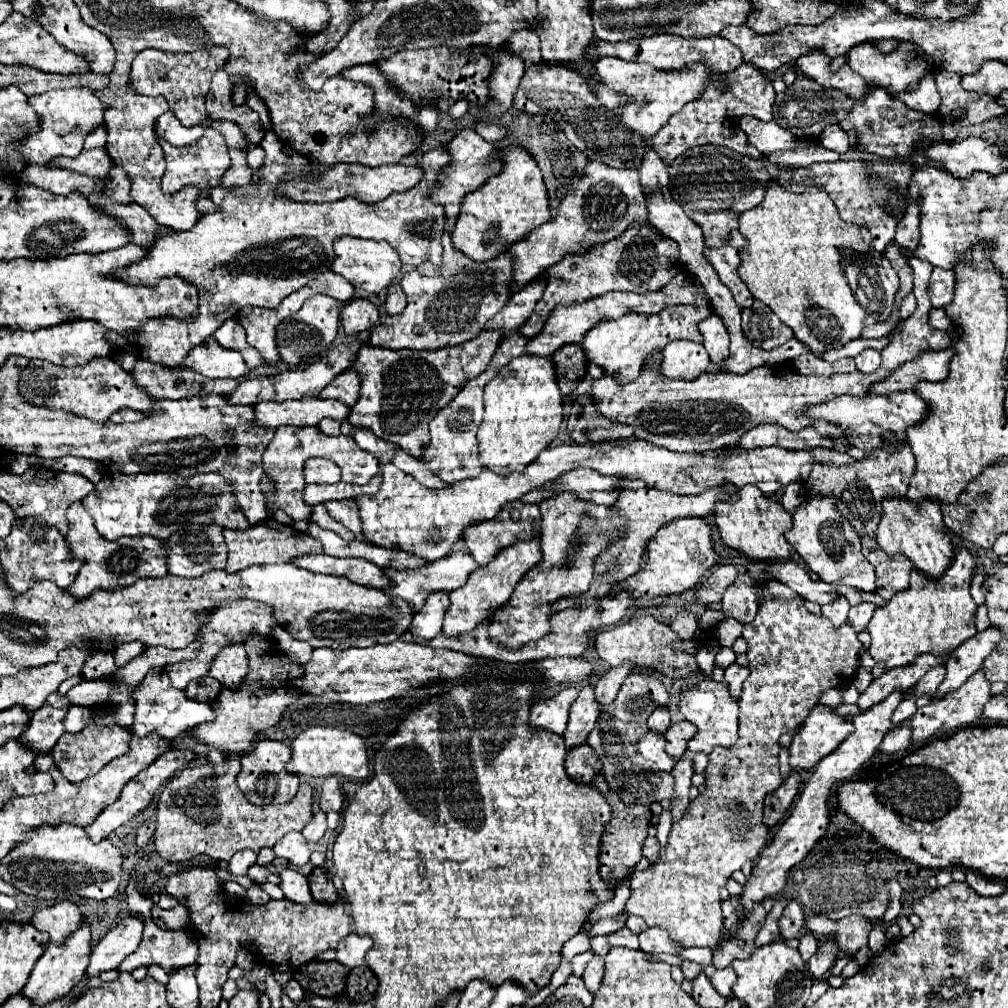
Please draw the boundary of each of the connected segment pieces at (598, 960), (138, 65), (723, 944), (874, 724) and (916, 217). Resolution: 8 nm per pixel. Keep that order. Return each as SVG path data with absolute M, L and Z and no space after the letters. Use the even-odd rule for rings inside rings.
M594 956L588 964L586 964L586 970L584 970L584 982L588 986L588 990L592 994L596 994L596 990L600 988L600 980L602 980L602 974L604 974L604 958L602 956Z
M214 46L204 52L192 54L168 54L162 50L142 50L134 62L130 72L130 84L136 92L144 96L164 96L170 104L170 110L184 126L202 124L206 118L204 98L210 90L212 74L228 60L228 50L224 46Z
M740 938L720 940L718 948L720 948L720 952L714 952L714 960L712 960L712 964L716 968L726 968L726 966L730 966L730 962L734 958L748 958L752 954L752 946Z
M892 692L892 696L884 698L880 704L874 704L872 708L852 716L854 732L844 740L844 744L840 744L840 748L836 748L836 752L832 752L832 756L824 756L824 760L820 760L820 764L816 764L814 774L810 776L800 798L794 802L790 816L778 828L778 832L774 834L768 848L764 848L764 852L760 854L756 868L752 870L752 874L744 886L744 892L742 892L744 912L748 912L752 908L752 902L762 902L768 896L776 896L786 886L788 870L794 864L802 862L802 858L812 850L812 846L824 836L824 832L828 828L828 818L830 818L826 800L840 786L838 782L848 782L880 748L880 742L884 740L886 732L892 728L892 714L894 714L896 706L900 704L900 700L902 700L902 692Z
M910 204L906 208L906 214L904 214L904 220L900 220L898 228L896 228L896 244L904 246L904 248L916 248L918 240L920 240L920 230L918 230L918 224L920 224L920 210L916 204Z

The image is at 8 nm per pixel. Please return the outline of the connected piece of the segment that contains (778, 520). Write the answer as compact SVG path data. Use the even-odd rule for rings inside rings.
M722 484L724 492L734 494L734 502L720 502L714 508L716 526L726 546L744 552L750 560L784 560L790 558L792 548L784 538L784 532L792 526L792 514L774 500L774 496L764 496L760 488L746 484L744 488L734 488L734 484Z

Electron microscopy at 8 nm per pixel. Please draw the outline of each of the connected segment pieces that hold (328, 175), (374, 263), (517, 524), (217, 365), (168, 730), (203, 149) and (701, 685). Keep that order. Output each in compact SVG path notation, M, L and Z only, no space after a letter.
M336 164L332 168L326 168L322 172L322 180L318 184L310 182L310 192L306 198L300 198L300 186L298 186L298 200L312 200L312 202L334 202L342 200L346 196L354 196L364 202L378 202L390 196L392 192L404 192L418 184L422 178L422 168L418 164L406 166L406 164L382 164L376 168L368 168L362 164Z
M340 236L334 240L334 260L332 260L332 272L344 276L354 288L368 294L384 292L400 274L400 258L398 252L386 242L386 240L362 240L352 236Z
M516 500L512 504L504 504L504 508L498 512L498 518L482 520L482 522L476 522L476 524L468 524L468 528L464 528L464 532L462 532L462 540L468 546L472 558L480 566L484 566L496 556L496 552L500 548L510 546L512 542L516 542L516 538L530 540L534 530L540 530L540 510L538 510L538 506L524 504L522 500Z
M208 338L204 344L192 348L182 366L194 368L206 378L240 378L248 374L240 352L220 348L214 338Z
M152 668L152 672L146 674L146 678L134 688L132 694L134 694L132 698L136 702L134 704L136 712L134 712L134 724L130 730L134 732L134 736L140 736L140 738L148 736L152 732L158 732L160 736L170 740L170 738L176 738L194 726L210 722L214 718L214 712L210 710L208 704L192 700L186 696L184 690L176 690L170 686L166 668Z
M208 128L204 132L204 136L196 142L196 144L188 144L188 146L182 146L182 148L176 148L168 142L164 142L162 138L160 140L160 146L164 150L164 160L166 160L166 172L162 176L162 190L166 194L170 192L176 192L180 190L184 184L194 184L202 190L200 198L198 198L198 208L200 212L208 214L208 212L216 212L216 206L214 202L208 198L208 186L214 188L220 184L220 176L224 174L224 170L230 166L230 156L228 156L228 146L224 144L224 138L220 136L220 132Z
M704 678L694 686L680 688L678 694L678 710L690 724L696 726L696 736L688 740L690 752L704 752L710 754L714 746L734 746L738 738L738 700L732 700L728 692L728 684L716 682L712 678Z

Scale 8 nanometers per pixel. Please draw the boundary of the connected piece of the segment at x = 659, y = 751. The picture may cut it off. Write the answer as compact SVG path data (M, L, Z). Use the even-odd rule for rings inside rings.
M646 732L646 736L642 736L642 740L636 742L636 750L646 758L652 760L660 770L670 772L676 764L676 760L672 760L666 752L664 752L664 738L656 736L656 732Z

